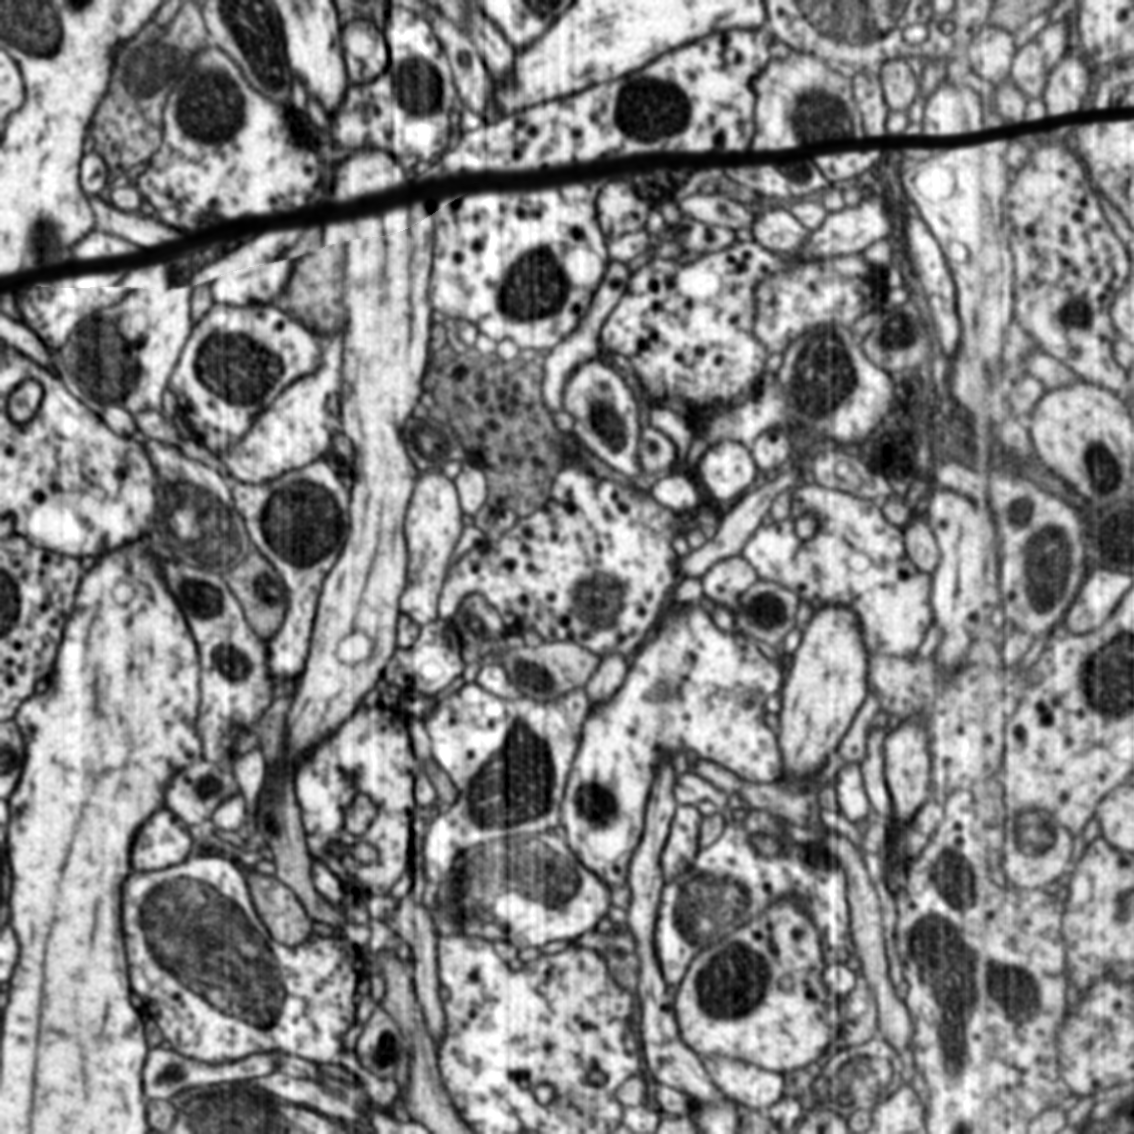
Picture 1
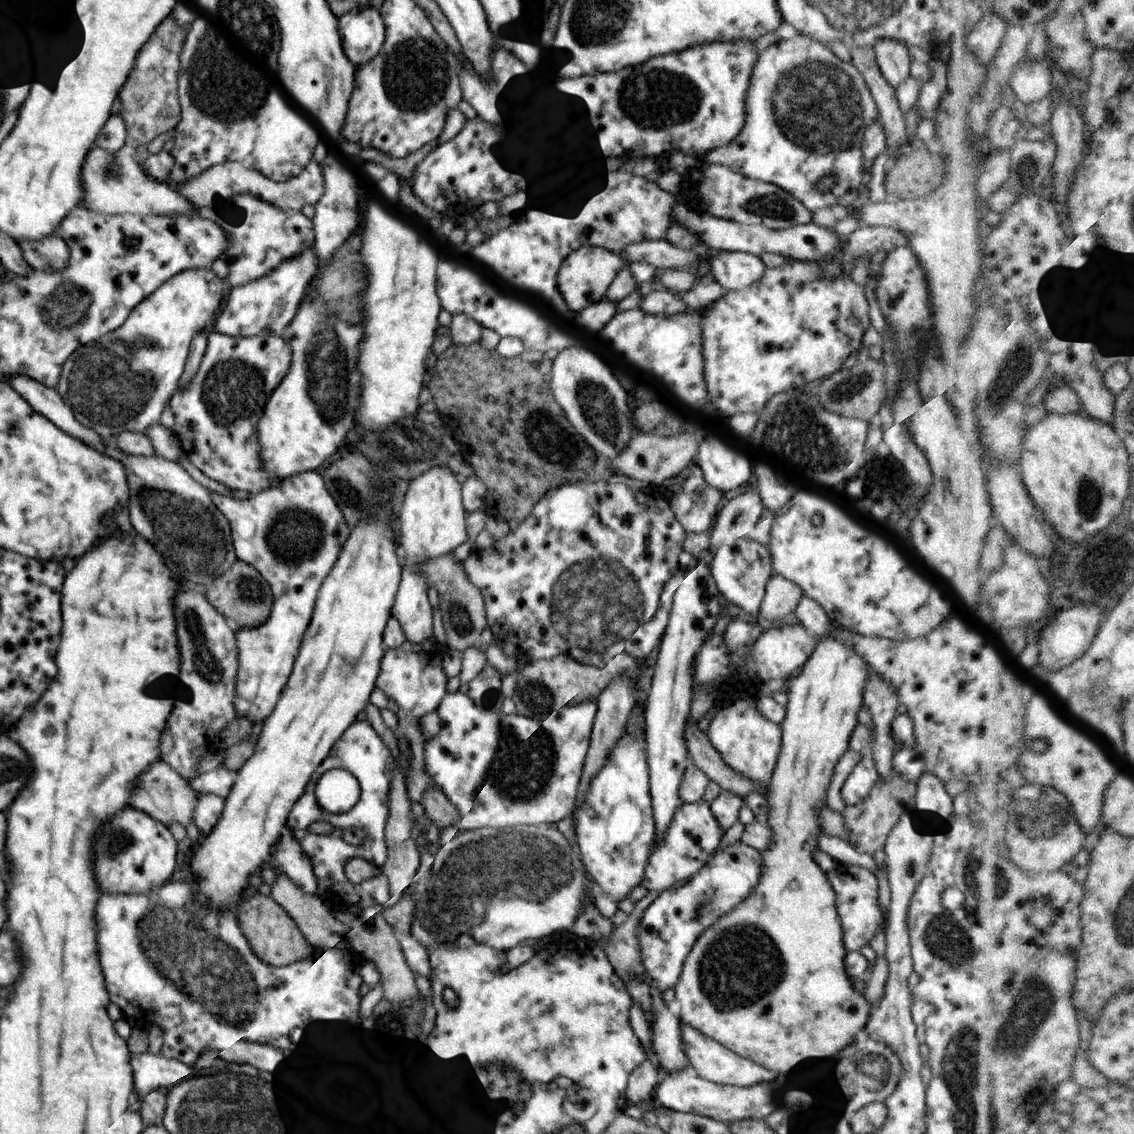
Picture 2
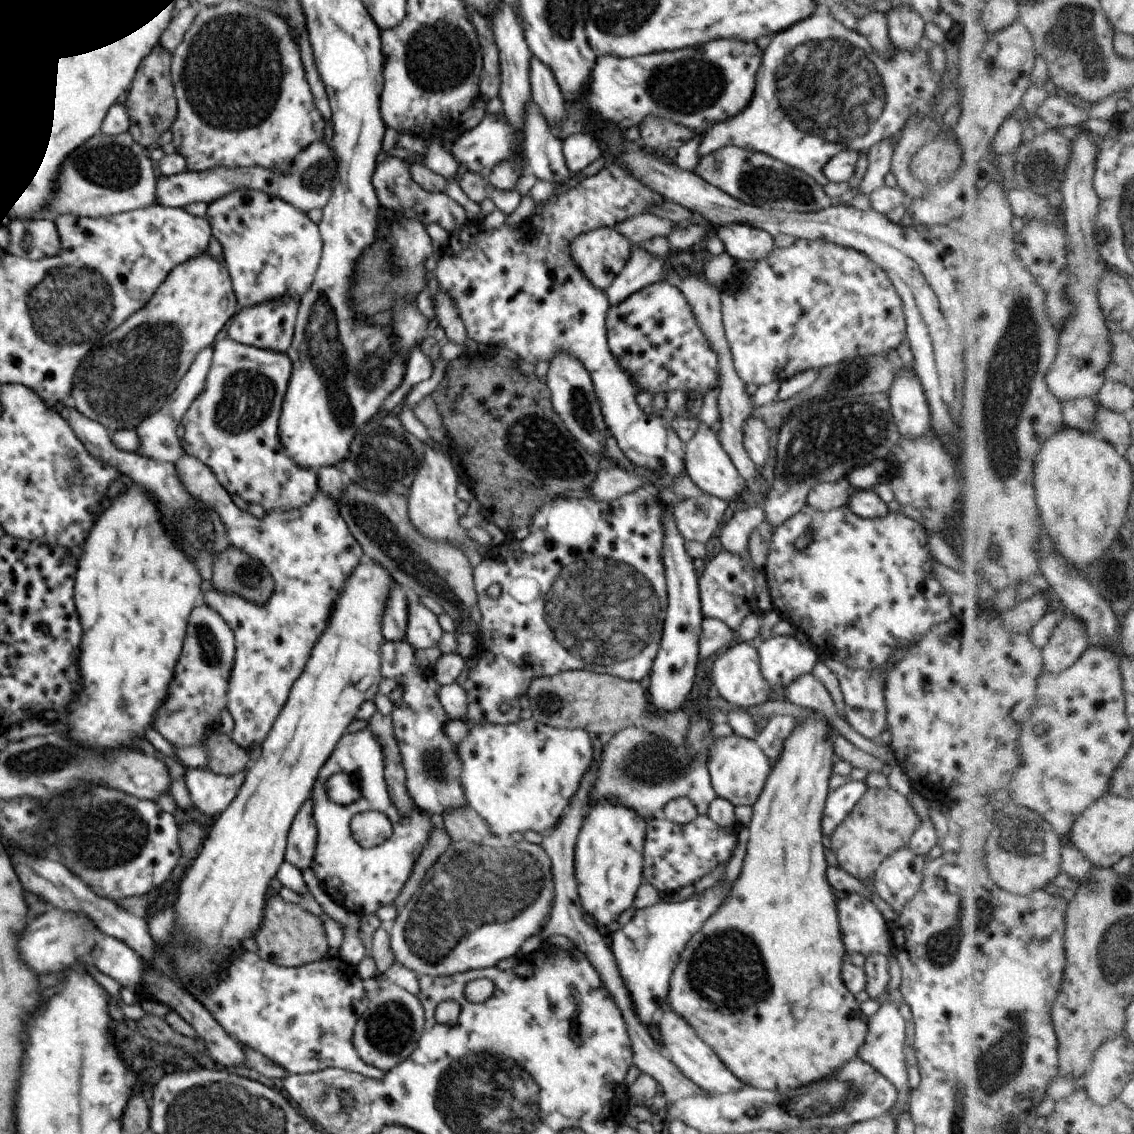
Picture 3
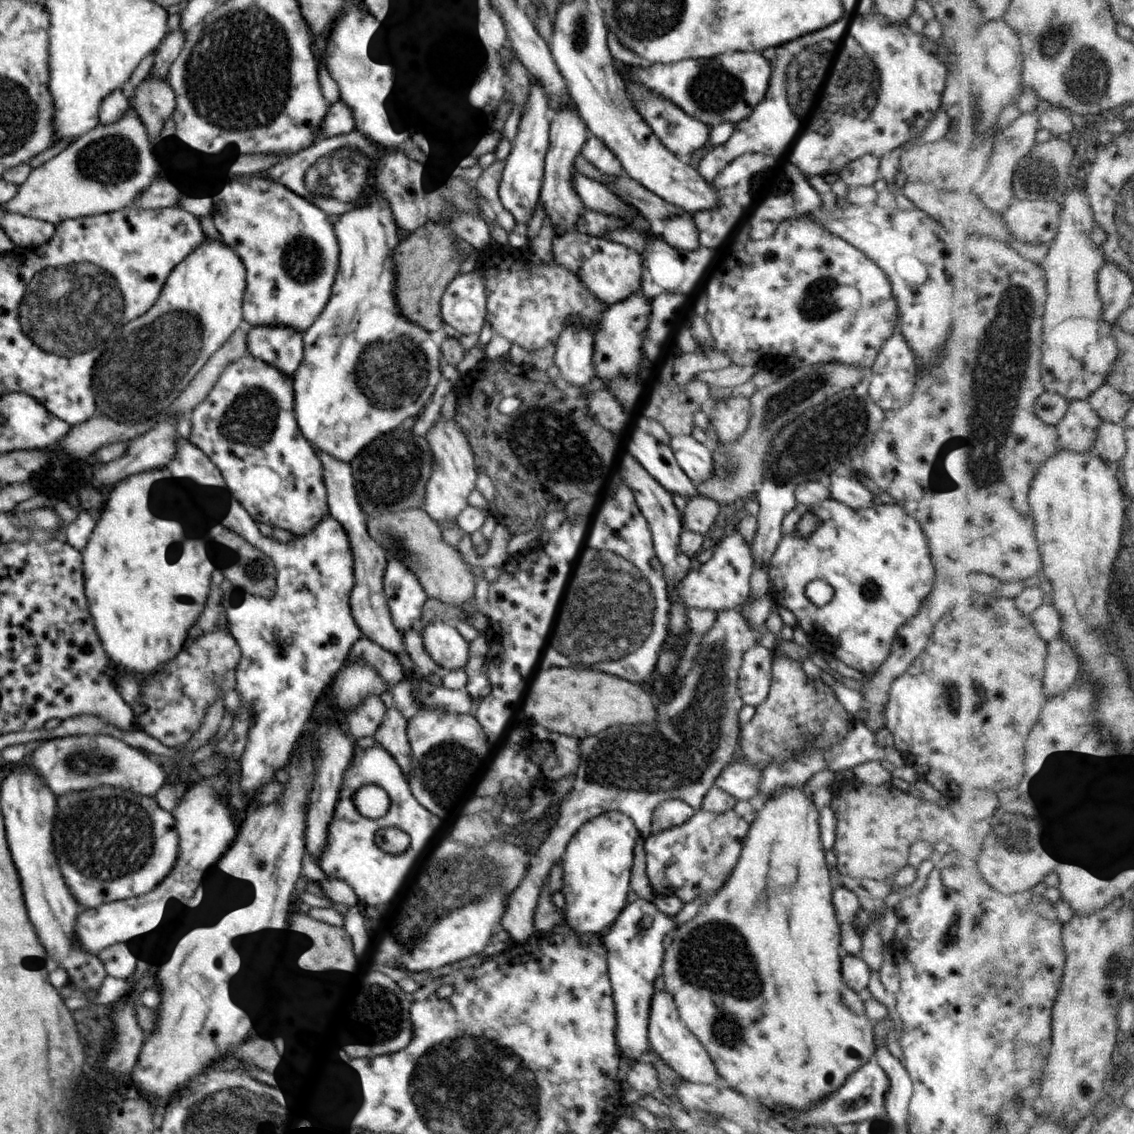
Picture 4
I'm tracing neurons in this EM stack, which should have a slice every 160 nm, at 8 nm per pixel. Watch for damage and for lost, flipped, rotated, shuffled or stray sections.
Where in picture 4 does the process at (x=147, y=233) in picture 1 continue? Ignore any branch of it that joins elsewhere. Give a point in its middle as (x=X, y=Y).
(x=103, y=172)

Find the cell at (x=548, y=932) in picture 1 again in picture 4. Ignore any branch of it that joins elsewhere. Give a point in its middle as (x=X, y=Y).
(x=446, y=903)

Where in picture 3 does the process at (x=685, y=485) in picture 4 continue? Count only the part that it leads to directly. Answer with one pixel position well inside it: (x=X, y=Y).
(x=517, y=289)

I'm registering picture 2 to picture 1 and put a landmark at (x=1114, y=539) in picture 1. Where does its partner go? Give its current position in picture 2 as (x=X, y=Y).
(x=1100, y=556)

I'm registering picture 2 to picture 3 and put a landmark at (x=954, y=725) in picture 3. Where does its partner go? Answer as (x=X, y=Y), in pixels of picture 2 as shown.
(x=977, y=699)

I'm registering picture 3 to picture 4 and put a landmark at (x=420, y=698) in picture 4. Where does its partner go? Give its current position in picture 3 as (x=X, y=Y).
(x=406, y=691)

